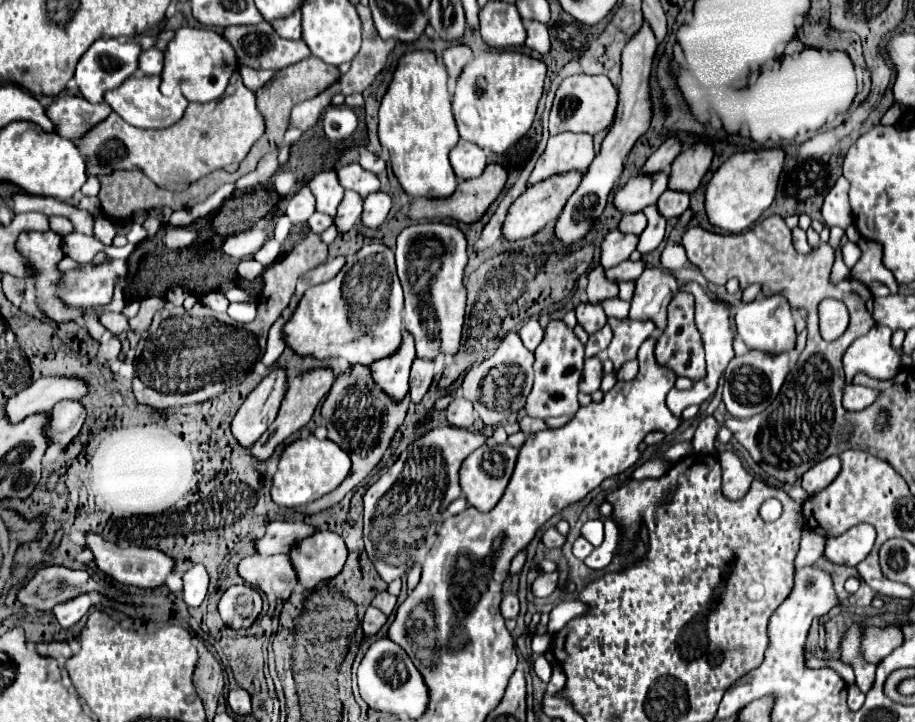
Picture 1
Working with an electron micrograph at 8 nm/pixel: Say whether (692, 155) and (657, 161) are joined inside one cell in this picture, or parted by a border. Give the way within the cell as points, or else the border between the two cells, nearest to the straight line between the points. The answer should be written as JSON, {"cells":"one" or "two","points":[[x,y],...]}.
{"cells":"two","points":[[669,172],[670,167],[674,162],[674,159],[676,159],[676,157],[681,153],[682,146]]}

